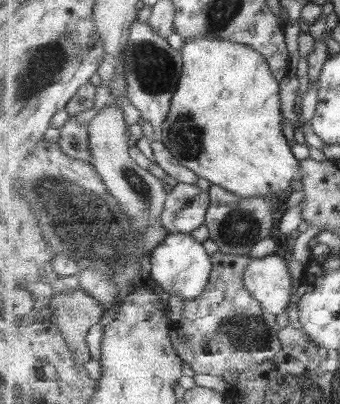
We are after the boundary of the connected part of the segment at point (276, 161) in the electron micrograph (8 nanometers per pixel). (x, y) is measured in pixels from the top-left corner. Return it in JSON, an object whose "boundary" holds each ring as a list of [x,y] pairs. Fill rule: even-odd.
{"boundary":[[[196,35],[192,39],[188,39],[188,42],[184,44],[184,48],[182,48],[182,54],[184,54],[183,73],[177,91],[172,97],[173,101],[167,114],[167,121],[164,121],[164,124],[159,126],[157,136],[186,168],[193,170],[199,177],[209,180],[212,184],[216,184],[238,197],[252,198],[268,195],[282,197],[282,192],[292,186],[292,180],[298,179],[298,186],[303,186],[303,182],[301,181],[300,160],[292,154],[292,148],[288,144],[288,140],[284,138],[284,132],[282,132],[284,115],[280,94],[280,80],[276,78],[271,69],[269,60],[260,52],[256,52],[254,48],[250,48],[246,44],[236,44],[236,42],[230,41],[230,39],[215,37],[214,35]]]}

